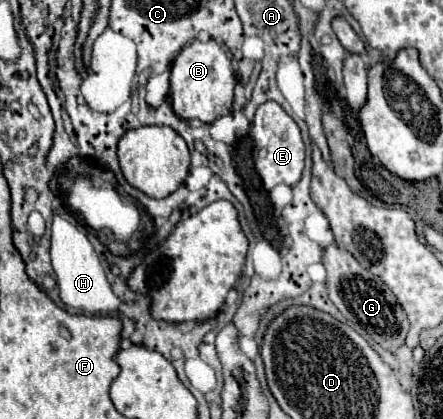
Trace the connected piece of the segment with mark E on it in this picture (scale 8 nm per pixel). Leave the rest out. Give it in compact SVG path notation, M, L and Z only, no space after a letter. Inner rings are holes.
M266 101L256 109L250 136L254 142L255 168L264 183L264 189L270 191L280 183L294 185L300 181L302 169L304 169L304 159L306 159L306 147L302 141L302 133L300 133L300 127L296 125L296 121L276 101Z

